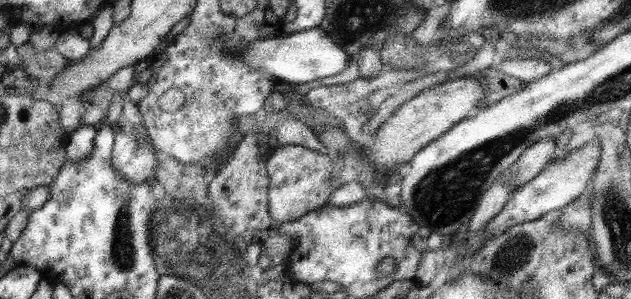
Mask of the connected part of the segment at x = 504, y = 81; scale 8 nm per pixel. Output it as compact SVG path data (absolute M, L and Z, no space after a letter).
M495 63L493 66L469 73L467 76L475 76L478 80L483 80L483 95L477 104L478 109L494 104L497 100L513 92L518 92L526 85L511 76L502 74Z

